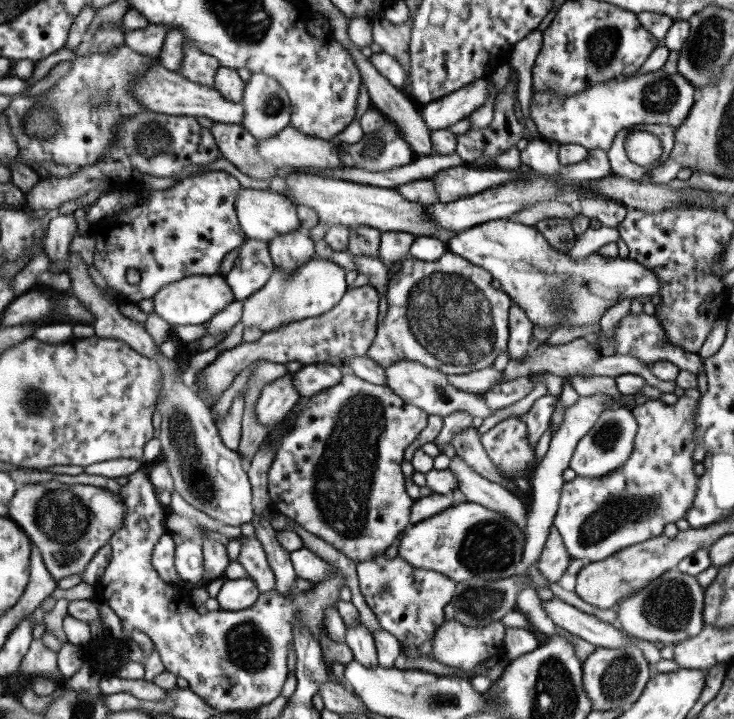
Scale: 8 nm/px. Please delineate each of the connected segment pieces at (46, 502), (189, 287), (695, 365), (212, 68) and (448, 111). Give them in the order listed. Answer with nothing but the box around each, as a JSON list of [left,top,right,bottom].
[[6,480,125,582],[152,274,233,327],[612,312,703,378],[177,46,218,87],[419,76,494,131]]

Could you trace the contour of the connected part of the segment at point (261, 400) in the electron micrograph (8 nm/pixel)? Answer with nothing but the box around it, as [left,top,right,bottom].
[254,373,301,428]

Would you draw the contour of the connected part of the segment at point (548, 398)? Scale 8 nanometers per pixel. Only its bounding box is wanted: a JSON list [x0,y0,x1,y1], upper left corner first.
[519,394,557,447]

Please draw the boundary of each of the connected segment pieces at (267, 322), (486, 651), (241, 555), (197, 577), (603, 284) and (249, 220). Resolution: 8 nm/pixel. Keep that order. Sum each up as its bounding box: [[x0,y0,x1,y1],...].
[[240,254,346,334],[430,619,505,678],[236,535,274,593],[173,539,204,583],[445,218,658,330],[235,187,300,244]]

